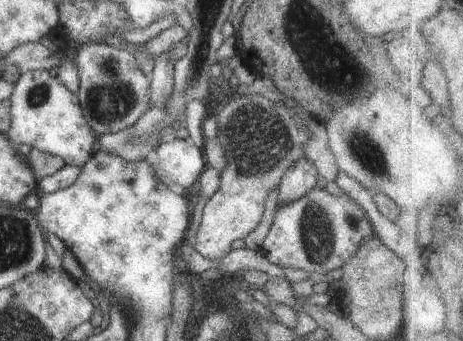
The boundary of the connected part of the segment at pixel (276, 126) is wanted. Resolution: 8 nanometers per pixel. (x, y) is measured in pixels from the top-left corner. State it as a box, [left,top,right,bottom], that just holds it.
[193,94,305,260]

